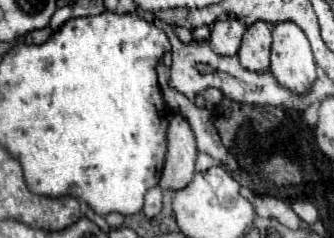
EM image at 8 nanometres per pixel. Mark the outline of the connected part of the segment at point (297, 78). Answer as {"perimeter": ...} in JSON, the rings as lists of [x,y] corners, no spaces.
{"perimeter":[[[286,21],[274,25],[272,35],[274,41],[270,71],[282,87],[290,89],[294,95],[306,95],[318,79],[318,73],[304,31],[298,25]]]}

